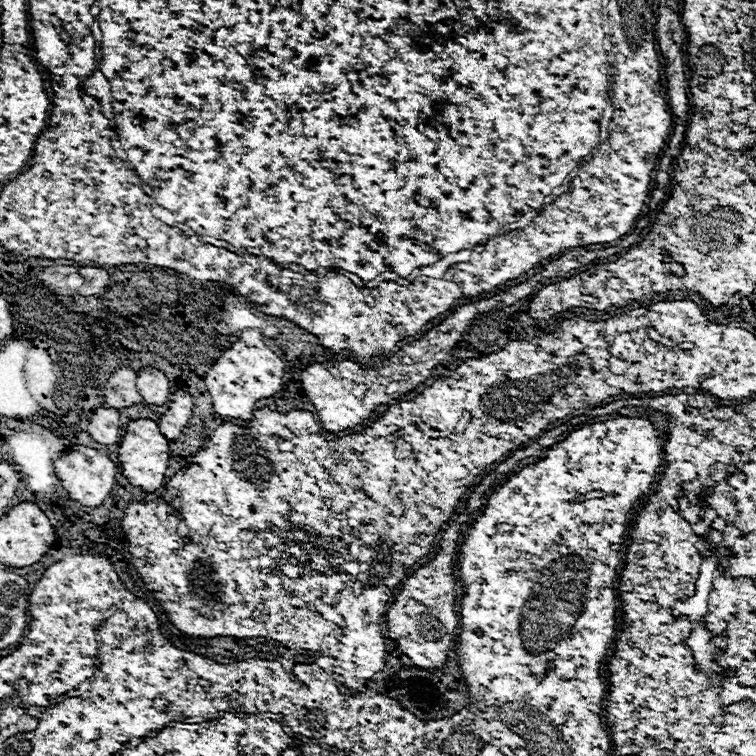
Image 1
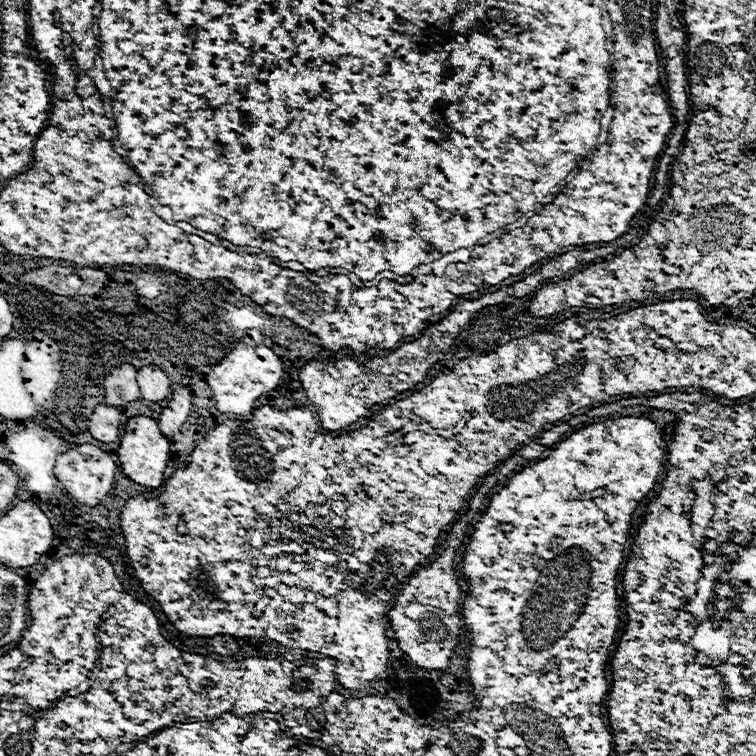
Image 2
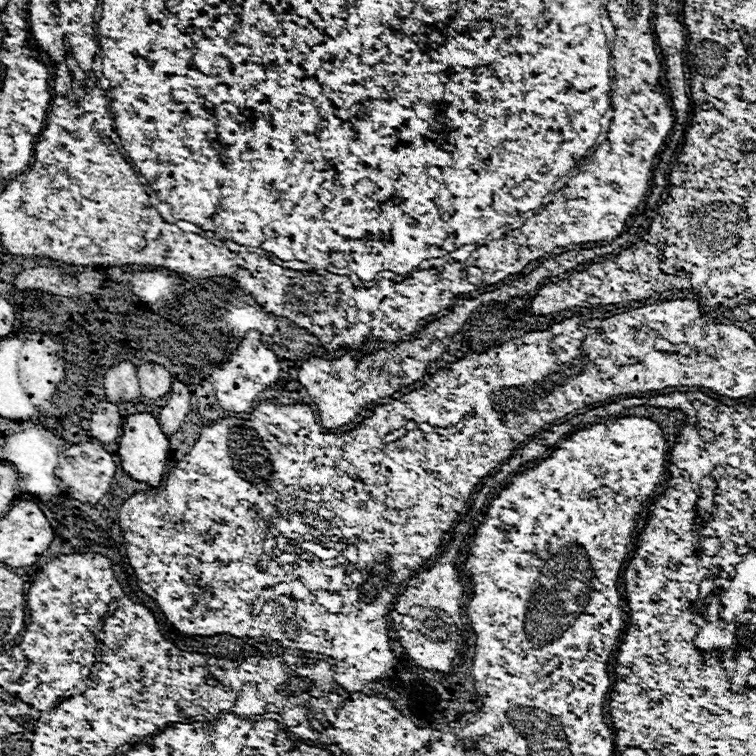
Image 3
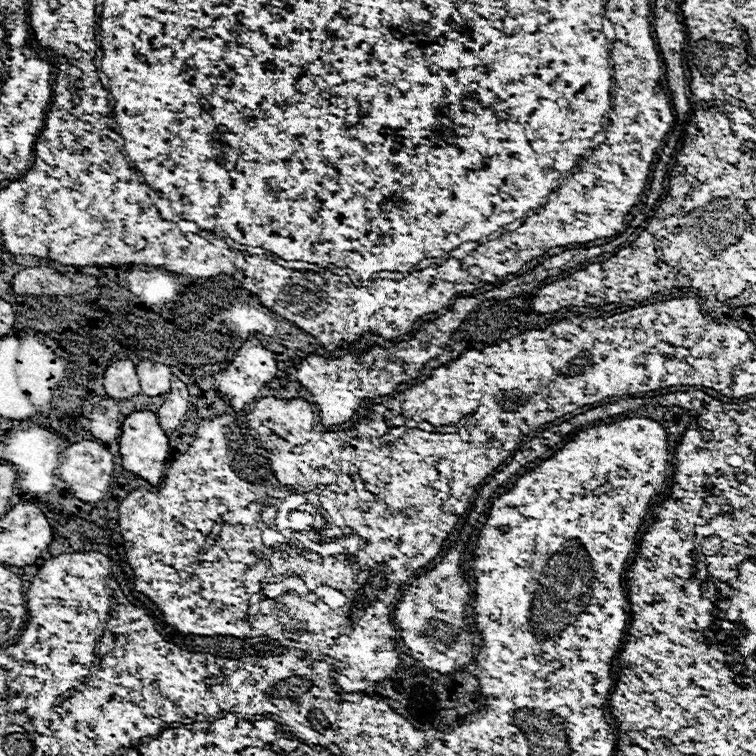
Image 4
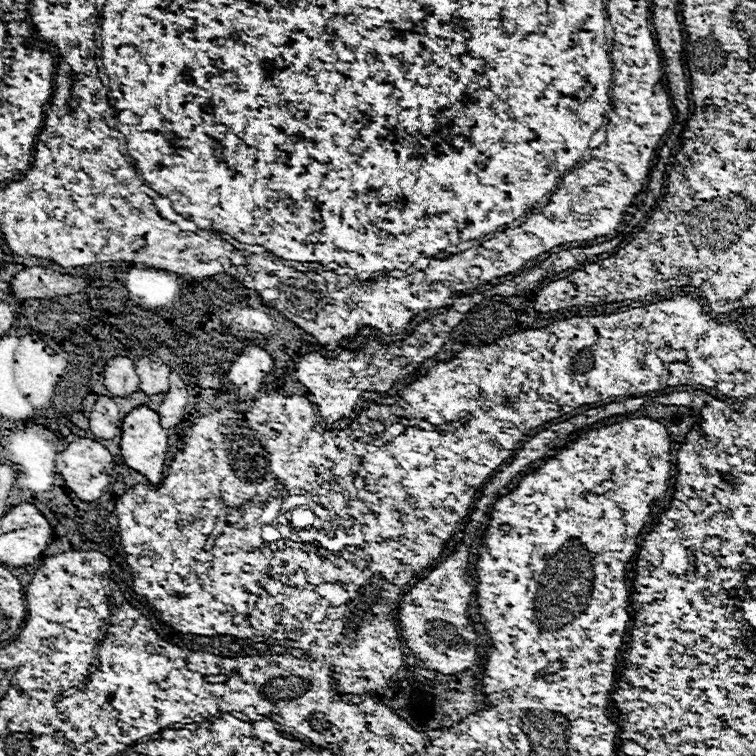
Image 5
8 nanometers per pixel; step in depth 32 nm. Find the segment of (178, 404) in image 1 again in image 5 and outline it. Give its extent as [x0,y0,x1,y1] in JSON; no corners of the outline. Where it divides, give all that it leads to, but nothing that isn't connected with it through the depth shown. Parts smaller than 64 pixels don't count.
[158,372,188,430]

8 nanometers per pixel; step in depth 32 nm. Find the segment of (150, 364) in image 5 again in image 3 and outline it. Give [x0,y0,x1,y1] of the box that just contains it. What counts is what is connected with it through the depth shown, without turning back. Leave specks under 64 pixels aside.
[138,364,172,400]

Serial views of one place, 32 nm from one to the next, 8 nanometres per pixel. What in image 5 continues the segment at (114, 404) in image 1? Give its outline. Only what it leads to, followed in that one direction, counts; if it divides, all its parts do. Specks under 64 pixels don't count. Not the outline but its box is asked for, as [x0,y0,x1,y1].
[104,356,140,398]

